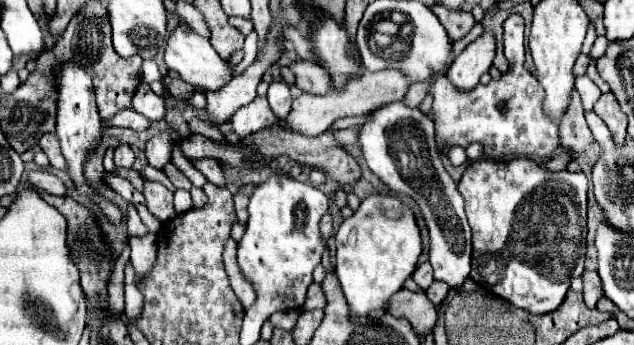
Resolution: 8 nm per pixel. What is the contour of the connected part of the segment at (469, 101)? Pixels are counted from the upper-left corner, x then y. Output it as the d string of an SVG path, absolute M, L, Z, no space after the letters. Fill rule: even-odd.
M509 67L499 81L489 81L487 85L479 83L471 93L451 89L447 77L441 77L429 93L435 97L433 113L439 149L443 149L445 143L469 147L477 141L485 147L485 155L493 159L511 159L521 155L545 159L559 147L557 129L541 111L545 93L535 75L525 67Z

